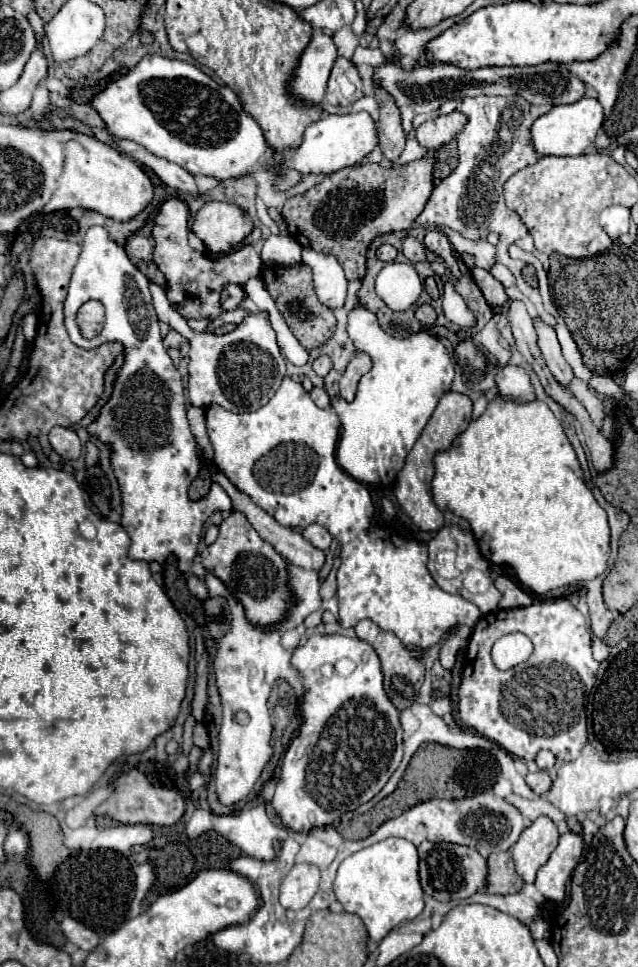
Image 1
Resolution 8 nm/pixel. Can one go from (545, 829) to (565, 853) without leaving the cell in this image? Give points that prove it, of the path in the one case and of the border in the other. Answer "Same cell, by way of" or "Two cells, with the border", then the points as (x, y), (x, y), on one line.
Two cells, with the border (534, 883), (537, 871), (547, 863), (551, 853), (557, 848), (560, 835)

